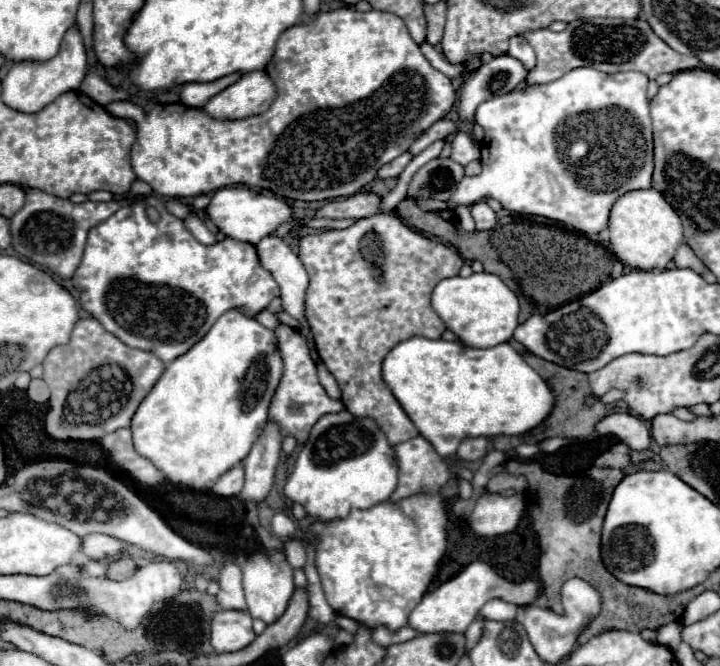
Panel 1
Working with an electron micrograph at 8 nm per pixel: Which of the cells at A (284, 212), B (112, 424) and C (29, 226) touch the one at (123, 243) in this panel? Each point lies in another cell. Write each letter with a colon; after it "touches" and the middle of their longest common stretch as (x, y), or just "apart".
A: touches (240, 240)
B: touches (124, 342)
C: touches (87, 236)

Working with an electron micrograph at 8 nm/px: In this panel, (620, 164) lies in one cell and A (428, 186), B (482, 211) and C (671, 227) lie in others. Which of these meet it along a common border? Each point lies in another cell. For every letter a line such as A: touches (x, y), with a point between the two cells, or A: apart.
A: touches (455, 188)
B: touches (477, 202)
C: touches (620, 196)

